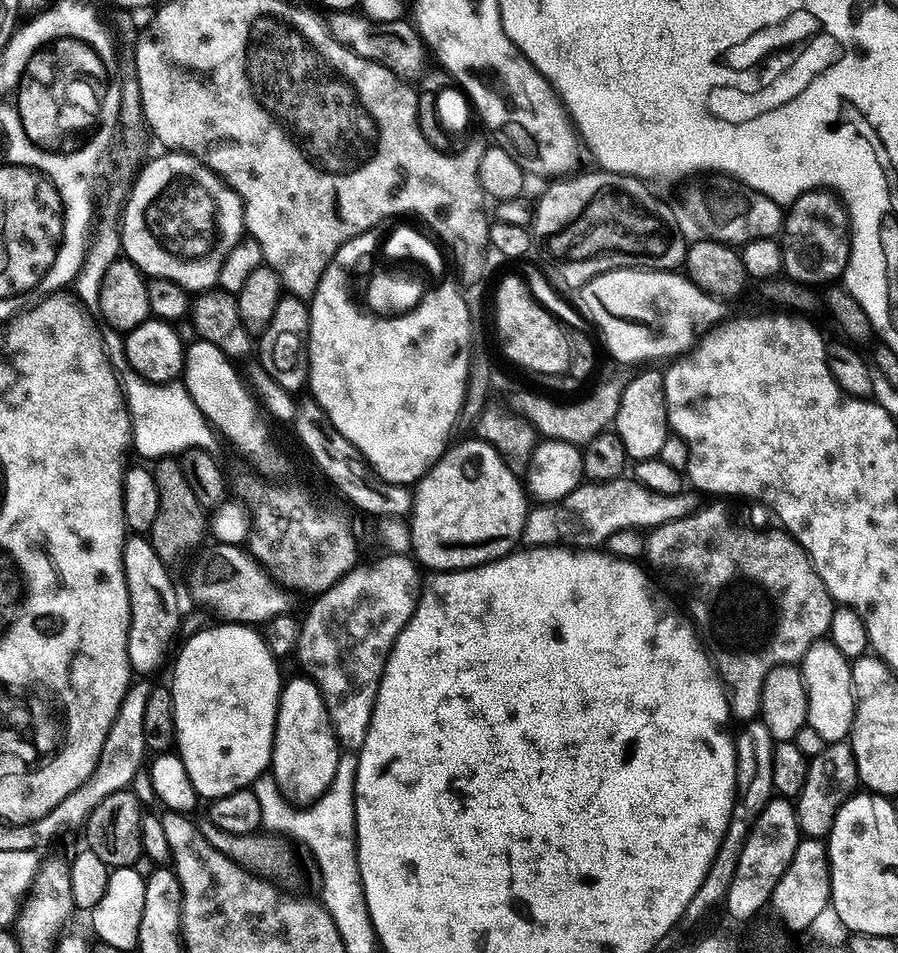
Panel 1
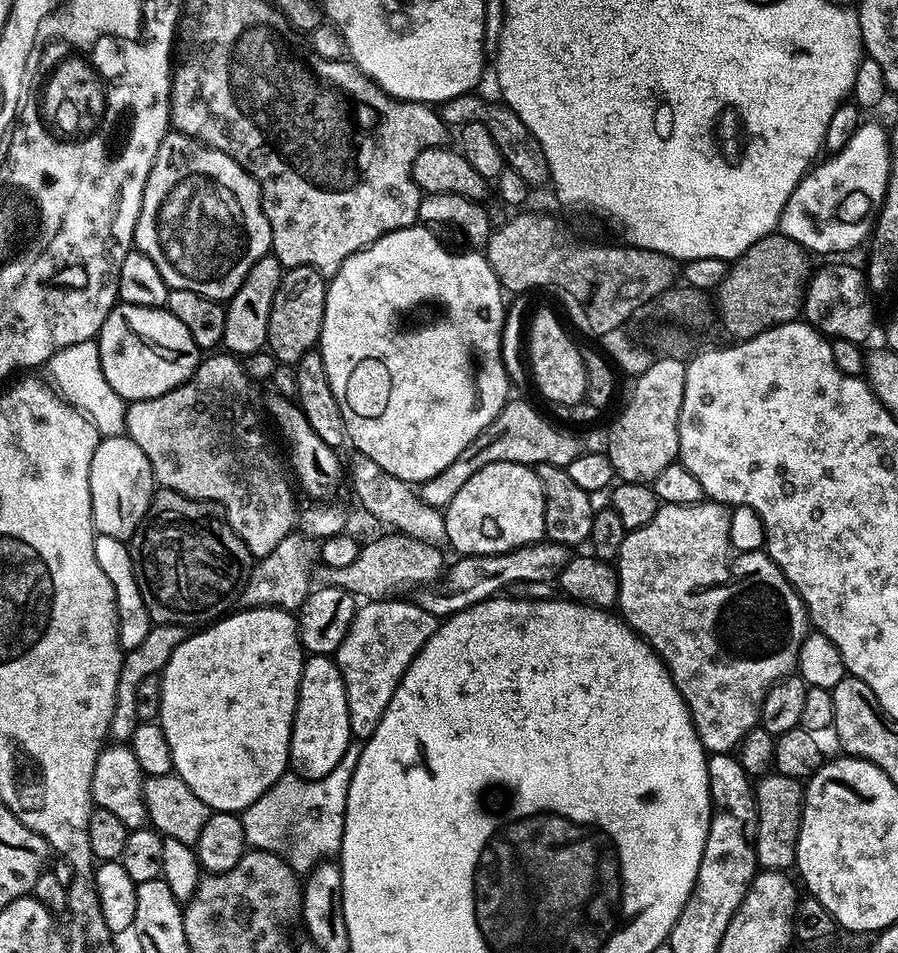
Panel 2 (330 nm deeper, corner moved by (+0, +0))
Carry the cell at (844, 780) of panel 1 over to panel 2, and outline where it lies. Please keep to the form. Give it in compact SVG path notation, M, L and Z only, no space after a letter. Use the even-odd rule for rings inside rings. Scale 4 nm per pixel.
M765 774L755 781L756 793L756 863L770 872L784 872L796 863L796 843L800 815L804 809L801 781L775 774Z

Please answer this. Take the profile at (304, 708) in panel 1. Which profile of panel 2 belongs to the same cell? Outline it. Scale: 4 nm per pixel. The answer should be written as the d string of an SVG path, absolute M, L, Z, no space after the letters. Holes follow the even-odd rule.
M309 655L304 662L292 723L288 751L291 771L304 780L326 778L326 774L330 774L330 770L334 770L334 766L342 762L342 754L346 754L346 746L352 739L354 737L350 730L346 686L335 659L332 656Z

